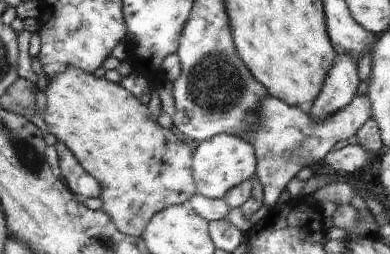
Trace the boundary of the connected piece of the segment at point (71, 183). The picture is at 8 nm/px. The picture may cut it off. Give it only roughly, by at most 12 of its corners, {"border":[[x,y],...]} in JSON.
{"border":[[60,141],[55,148],[63,180],[77,196],[99,197],[100,183]]}

